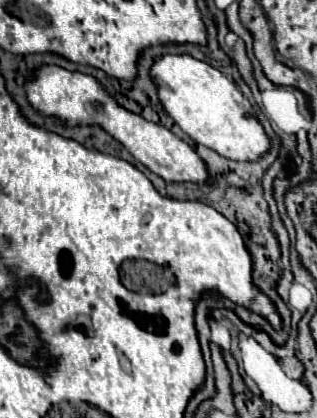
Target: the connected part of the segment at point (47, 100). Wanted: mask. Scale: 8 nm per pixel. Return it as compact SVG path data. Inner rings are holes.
M47 65L47 69L39 69L35 81L27 83L27 97L29 103L43 115L63 117L63 121L99 121L99 127L107 129L107 133L111 133L119 143L123 143L125 149L139 163L143 163L149 171L169 183L209 183L209 169L193 147L189 147L183 139L175 137L163 125L149 123L141 115L127 113L127 109L119 109L119 105L115 105L115 99L107 97L107 93L103 93L101 83L97 83L91 75L71 73L55 65Z

